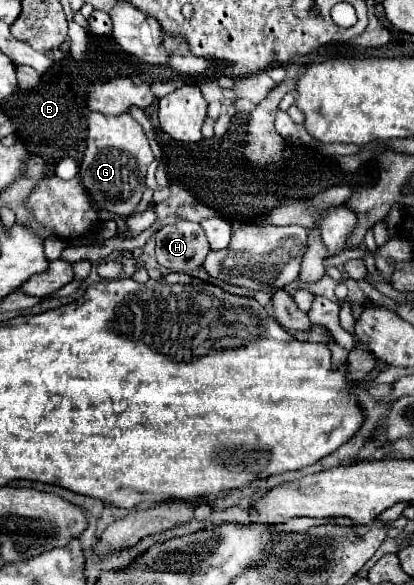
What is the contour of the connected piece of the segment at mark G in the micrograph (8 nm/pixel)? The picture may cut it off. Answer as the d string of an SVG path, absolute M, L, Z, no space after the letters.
M90 112L88 116L86 152L80 162L80 182L98 210L106 210L120 218L126 218L138 206L144 192L144 178L154 154L150 150L142 126L130 114L106 116Z

